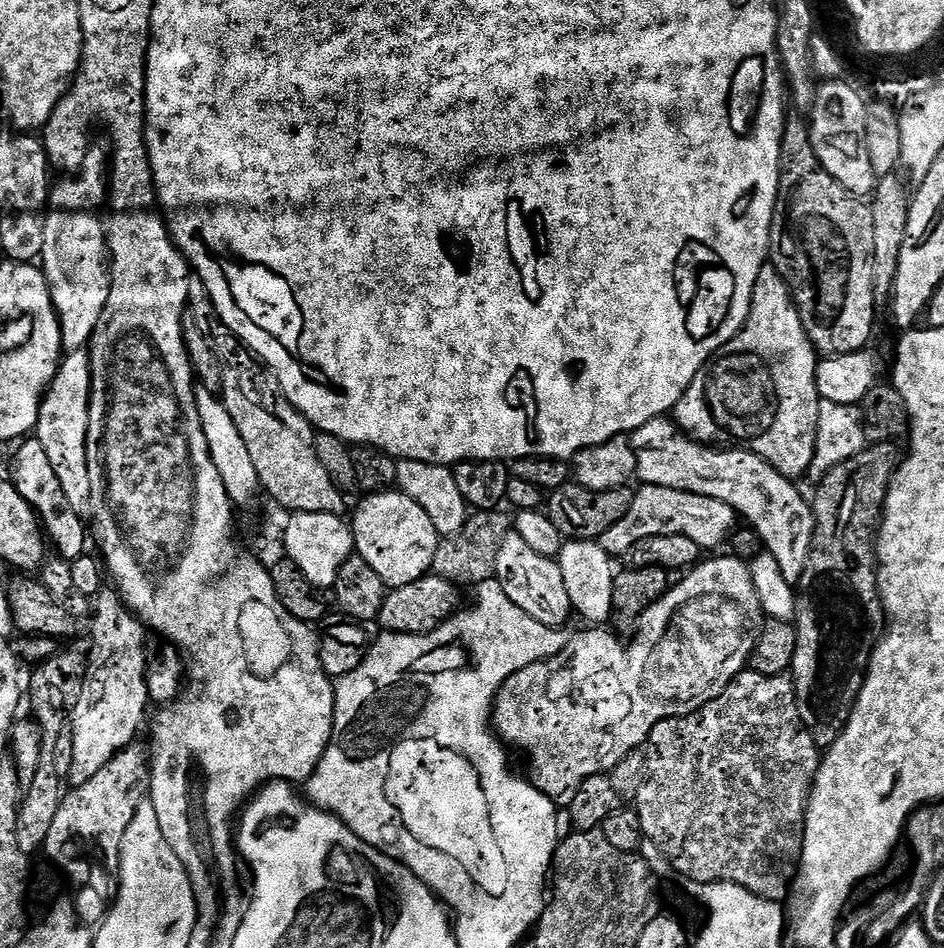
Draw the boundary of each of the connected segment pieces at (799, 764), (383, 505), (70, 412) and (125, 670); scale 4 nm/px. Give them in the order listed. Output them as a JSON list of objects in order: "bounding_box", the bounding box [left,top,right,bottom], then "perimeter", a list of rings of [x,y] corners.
[{"bounding_box":[634,670,822,901],"perimeter":[[[755,670],[741,672],[721,696],[714,698],[700,711],[691,712],[689,716],[673,716],[670,720],[658,722],[658,726],[654,726],[654,730],[648,735],[646,755],[647,776],[641,792],[635,798],[634,810],[638,814],[645,837],[652,840],[654,846],[661,852],[663,859],[676,872],[680,871],[688,882],[705,886],[737,884],[753,892],[754,895],[761,896],[762,899],[786,901],[788,891],[792,888],[792,879],[796,876],[796,868],[798,872],[802,864],[804,825],[808,817],[808,802],[812,799],[812,787],[816,782],[816,775],[822,759],[821,749],[816,747],[814,738],[806,730],[800,717],[796,701],[796,685],[793,684],[791,675],[764,676]]]},{"bounding_box":[350,490,442,589],"perimeter":[[[389,490],[365,496],[359,504],[356,517],[350,520],[355,555],[366,558],[389,589],[418,582],[432,572],[434,554],[442,538],[434,530],[434,522],[430,522],[426,510],[414,498],[399,490]]]},{"bounding_box":[34,351,92,518],"perimeter":[[[87,351],[67,353],[60,361],[60,369],[52,385],[44,394],[40,404],[40,417],[34,429],[34,439],[42,442],[58,482],[62,482],[62,494],[74,506],[74,514],[81,518],[91,517],[92,499],[90,498],[90,470],[86,458],[88,445],[88,407],[92,389],[92,367]]]},{"bounding_box":[70,590,150,785],"perimeter":[[[111,590],[101,591],[100,595],[95,597],[94,600],[94,615],[91,617],[92,622],[92,636],[96,639],[96,645],[92,648],[92,656],[87,657],[88,661],[88,673],[84,679],[84,685],[82,686],[82,698],[78,698],[78,706],[74,706],[72,711],[72,718],[70,721],[70,727],[74,734],[74,762],[72,763],[72,770],[70,773],[70,780],[73,785],[81,784],[82,782],[90,782],[90,778],[94,778],[94,774],[98,774],[98,770],[102,770],[102,766],[106,766],[106,762],[110,762],[110,758],[114,758],[120,753],[123,748],[128,747],[129,744],[133,743],[137,739],[136,731],[140,728],[140,723],[144,720],[144,711],[150,708],[150,701],[147,692],[147,678],[145,672],[148,671],[150,663],[150,656],[144,653],[144,635],[146,635],[146,629],[141,620],[136,617],[136,613],[132,611],[124,602],[123,596],[120,595],[119,591]]]}]

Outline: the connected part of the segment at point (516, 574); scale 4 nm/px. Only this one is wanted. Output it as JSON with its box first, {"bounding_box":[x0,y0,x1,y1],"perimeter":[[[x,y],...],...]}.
{"bounding_box":[495,534,574,629],"perimeter":[[[509,534],[498,550],[498,566],[495,579],[499,580],[502,590],[506,590],[506,598],[514,602],[530,618],[542,622],[542,626],[563,629],[568,615],[573,615],[574,609],[570,602],[570,594],[566,590],[566,582],[562,578],[559,563],[553,557],[537,554],[530,550],[529,544],[522,542],[522,538]]]}

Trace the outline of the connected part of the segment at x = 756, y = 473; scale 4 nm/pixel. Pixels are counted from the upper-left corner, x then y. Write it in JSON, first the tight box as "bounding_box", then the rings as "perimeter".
{"bounding_box":[630,418,816,585],"perimeter":[[[672,418],[646,422],[646,426],[631,433],[630,439],[636,455],[636,475],[641,485],[682,490],[726,502],[743,519],[745,516],[752,523],[749,524],[751,531],[756,533],[766,552],[774,556],[786,582],[799,585],[814,542],[816,523],[812,506],[806,496],[804,500],[803,494],[792,485],[795,483],[774,465],[766,463],[759,451],[728,446],[725,452],[715,452],[715,447],[684,435]]]}

